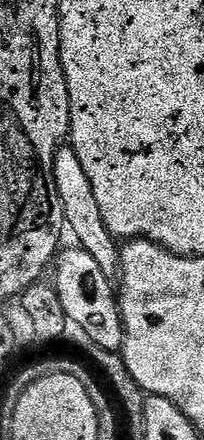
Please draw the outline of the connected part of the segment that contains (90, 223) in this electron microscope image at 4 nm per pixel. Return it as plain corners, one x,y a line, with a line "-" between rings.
62,145
55,153
54,165
55,187
58,189
59,203
63,206
64,222
76,237
75,242
94,257
94,261
101,266
106,279
115,282
120,273
120,250
115,236
106,229
102,220
102,211
95,200
93,186
90,185
86,171
74,149
70,145

